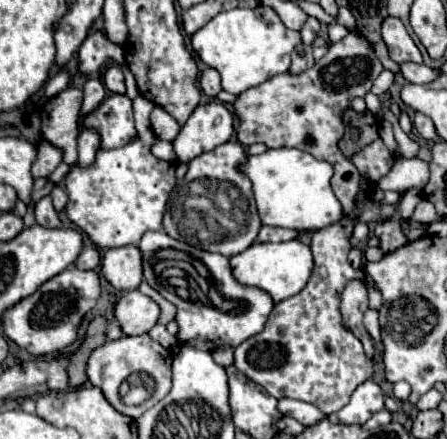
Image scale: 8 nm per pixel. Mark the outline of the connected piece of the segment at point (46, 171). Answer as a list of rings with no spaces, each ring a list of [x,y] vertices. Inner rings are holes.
[[[41,141],[37,145],[37,159],[35,159],[33,169],[31,169],[33,179],[49,177],[59,163],[61,163],[61,151],[57,151],[57,147],[53,147],[51,143]]]

